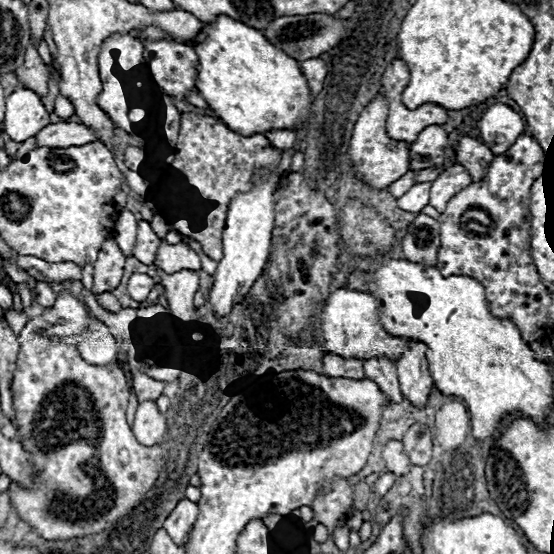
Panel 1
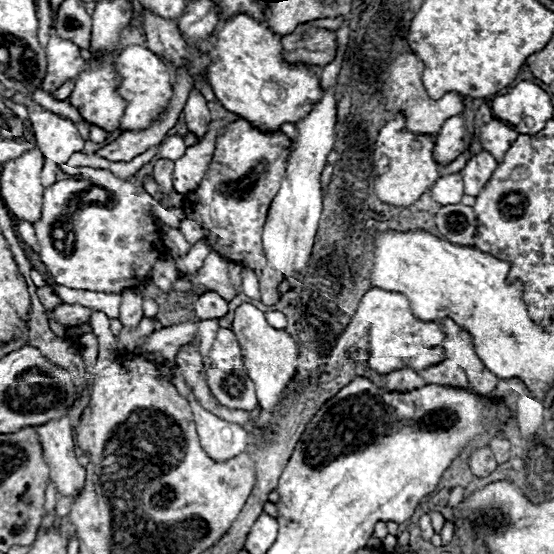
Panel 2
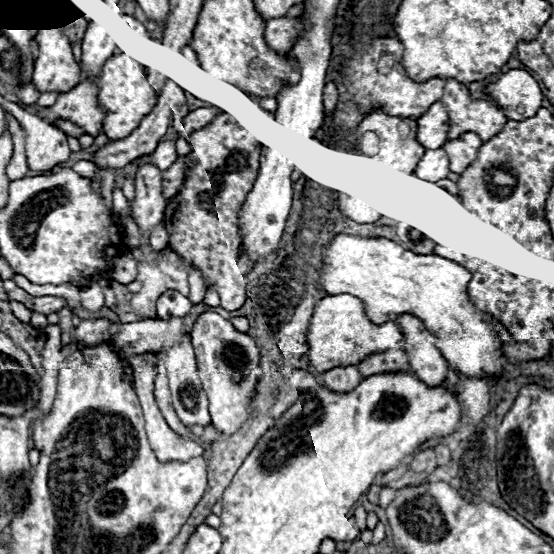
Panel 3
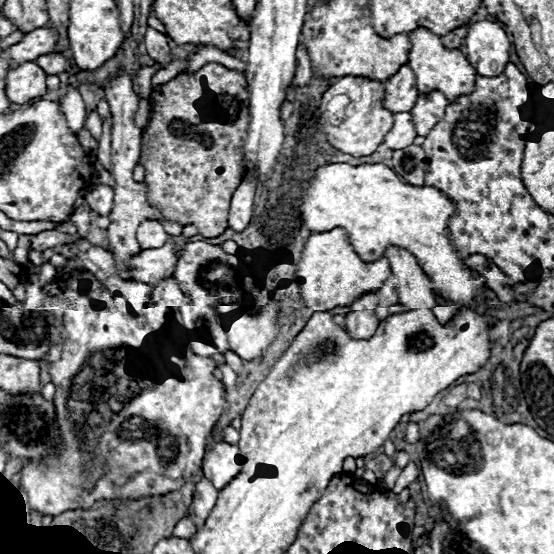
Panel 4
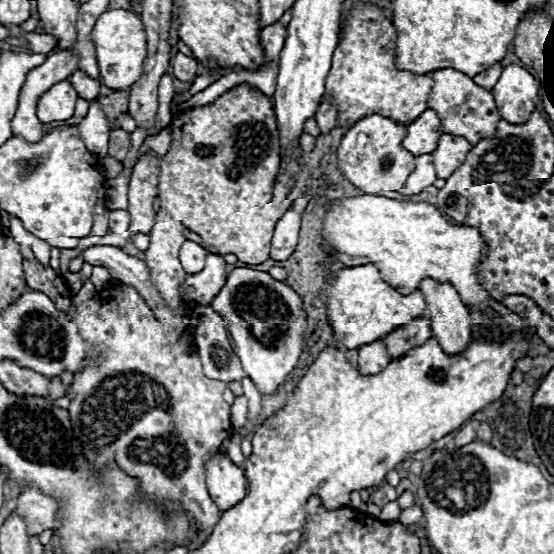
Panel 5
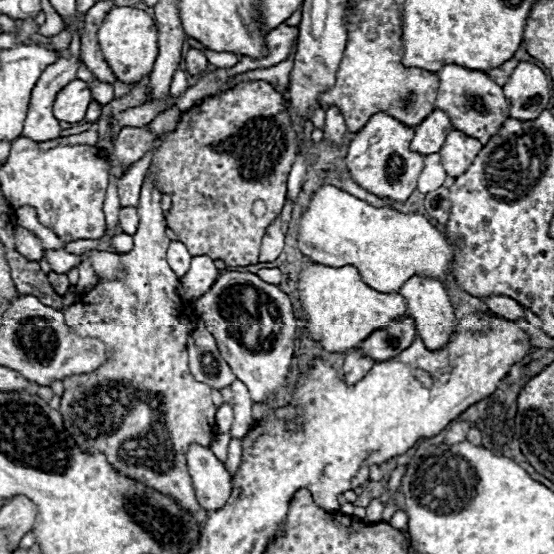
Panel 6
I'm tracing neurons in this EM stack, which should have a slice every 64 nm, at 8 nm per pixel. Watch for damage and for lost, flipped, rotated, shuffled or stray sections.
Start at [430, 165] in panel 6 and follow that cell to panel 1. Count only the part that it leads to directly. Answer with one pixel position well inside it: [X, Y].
[417, 198]

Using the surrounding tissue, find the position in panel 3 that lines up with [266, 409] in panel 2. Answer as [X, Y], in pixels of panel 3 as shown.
[218, 419]

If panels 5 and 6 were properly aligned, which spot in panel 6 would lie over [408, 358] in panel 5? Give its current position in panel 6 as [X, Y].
[396, 360]

